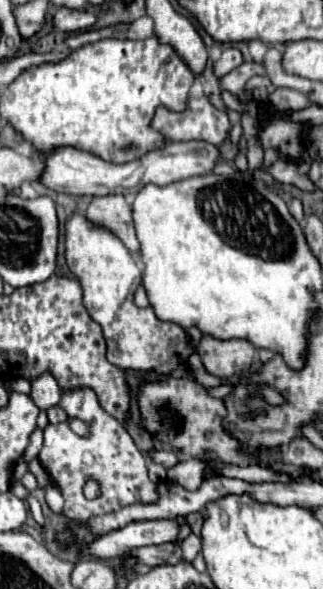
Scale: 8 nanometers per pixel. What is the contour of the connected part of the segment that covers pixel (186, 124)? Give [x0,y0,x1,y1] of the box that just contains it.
[151,96,229,146]

